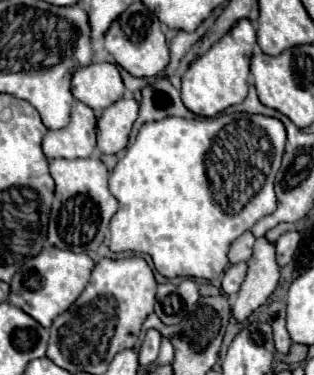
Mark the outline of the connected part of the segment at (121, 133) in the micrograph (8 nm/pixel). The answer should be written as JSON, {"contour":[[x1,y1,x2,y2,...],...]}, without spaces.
{"contour":[[126,94,112,106,108,106,96,126,98,150,102,154,118,154,126,148,132,124,138,116,138,102]]}

